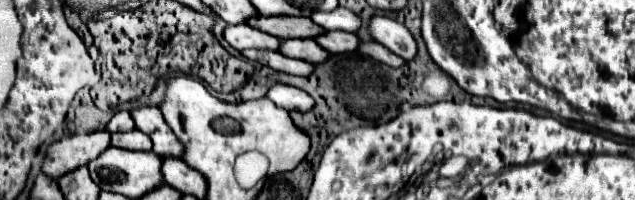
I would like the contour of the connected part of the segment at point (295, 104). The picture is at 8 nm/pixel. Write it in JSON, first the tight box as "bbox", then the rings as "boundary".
{"bbox":[268,84,314,112],"boundary":[[[284,84],[272,86],[272,90],[268,92],[268,98],[276,106],[280,106],[280,108],[284,108],[288,112],[292,112],[292,110],[310,112],[314,108],[314,98],[312,96],[308,96],[300,88],[292,88],[292,86],[284,86]]]}

